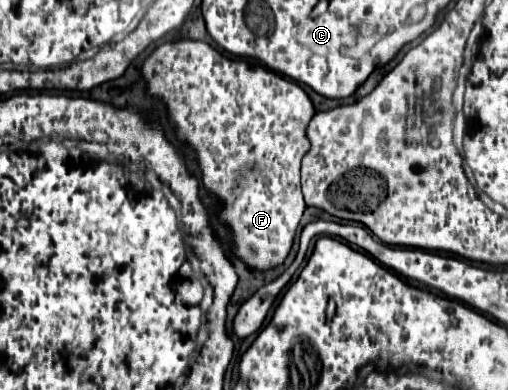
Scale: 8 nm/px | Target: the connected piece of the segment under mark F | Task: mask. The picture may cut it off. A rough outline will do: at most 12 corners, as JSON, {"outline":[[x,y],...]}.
{"outline":[[193,39],[143,61],[233,255],[279,267],[309,95]]}

